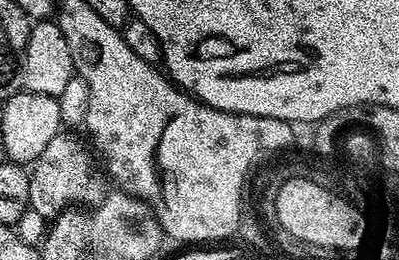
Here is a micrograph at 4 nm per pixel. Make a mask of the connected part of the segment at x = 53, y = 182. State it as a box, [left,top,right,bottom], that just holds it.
[28,132,109,218]

